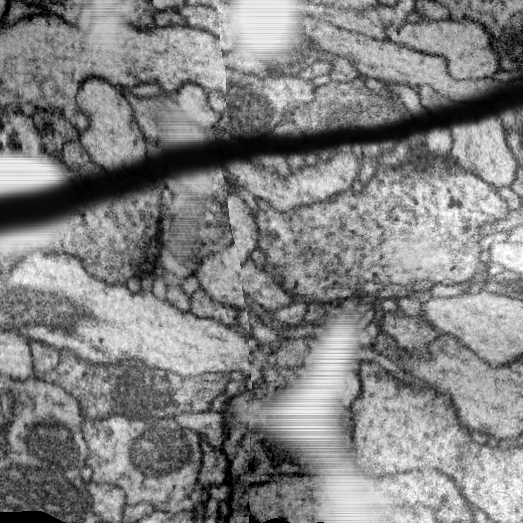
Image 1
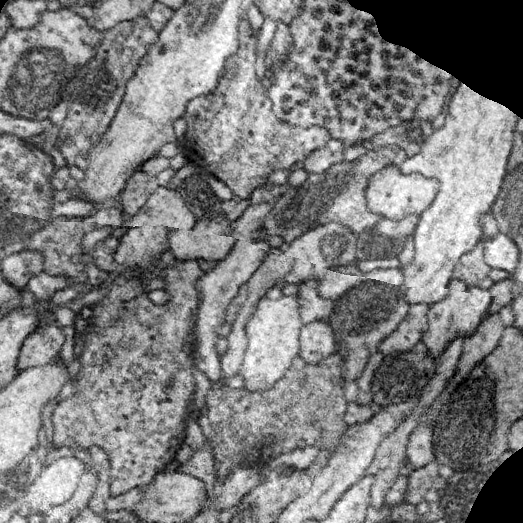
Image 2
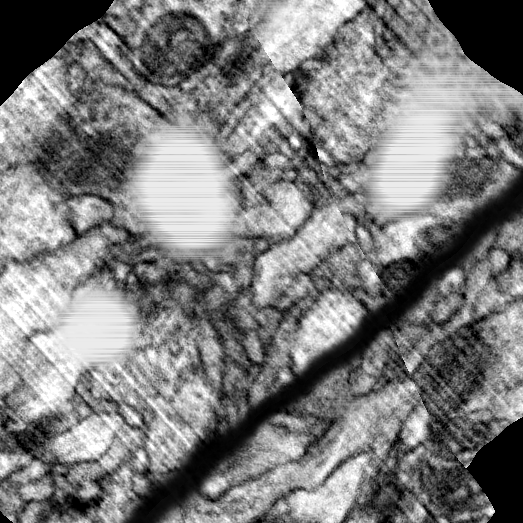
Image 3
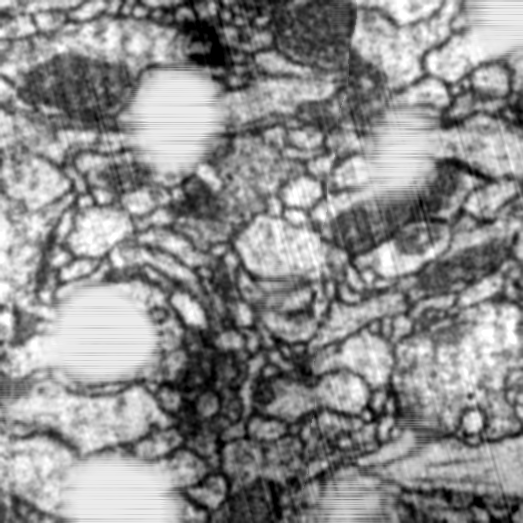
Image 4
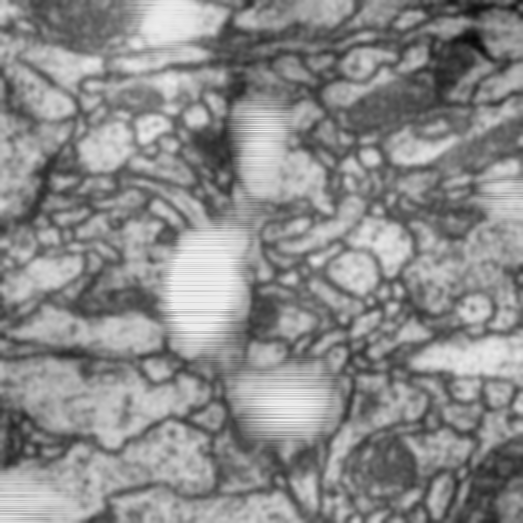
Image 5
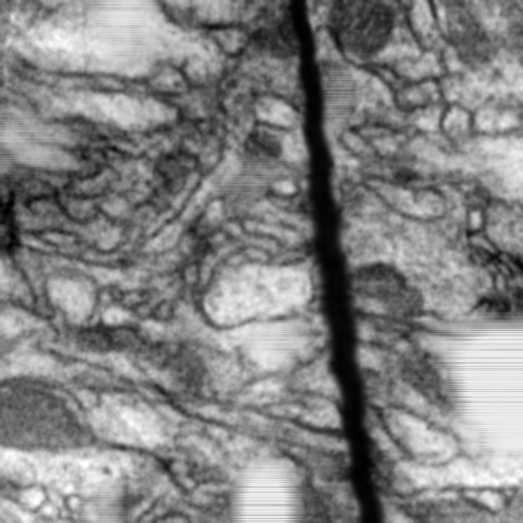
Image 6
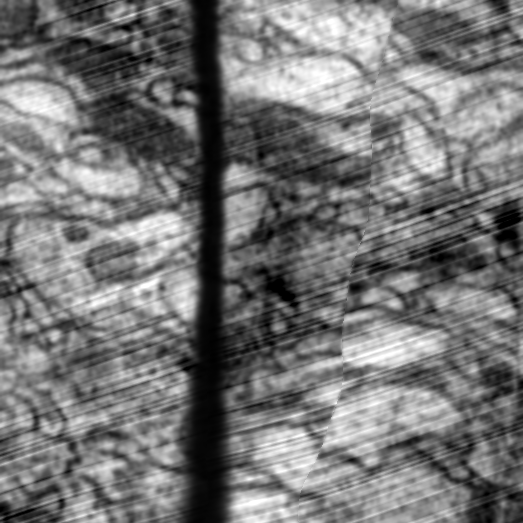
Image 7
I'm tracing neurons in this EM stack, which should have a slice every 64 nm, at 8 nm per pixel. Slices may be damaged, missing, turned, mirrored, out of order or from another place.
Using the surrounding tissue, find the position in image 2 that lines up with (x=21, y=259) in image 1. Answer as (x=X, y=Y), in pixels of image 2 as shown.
(x=236, y=35)

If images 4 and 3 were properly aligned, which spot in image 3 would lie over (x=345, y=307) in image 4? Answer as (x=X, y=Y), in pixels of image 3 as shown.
(x=362, y=274)

